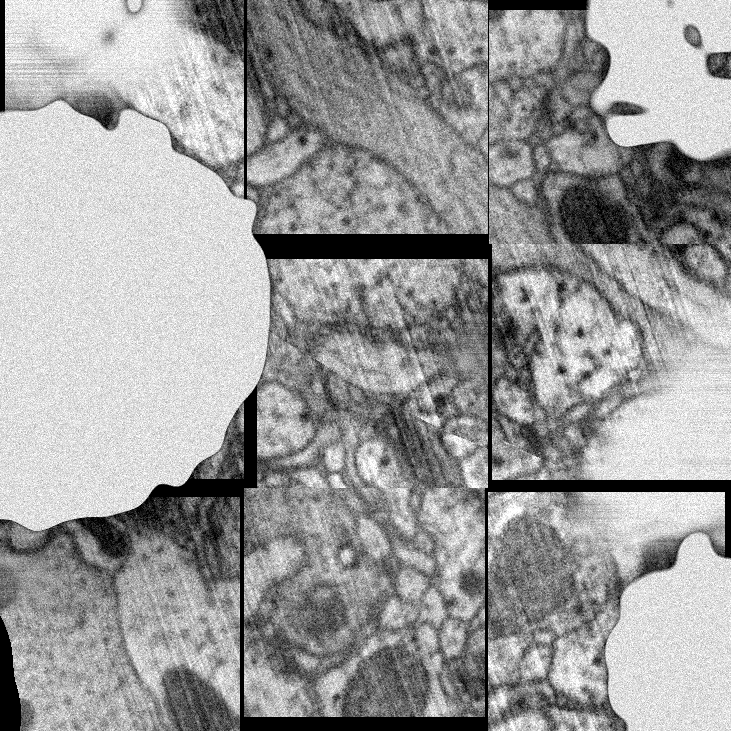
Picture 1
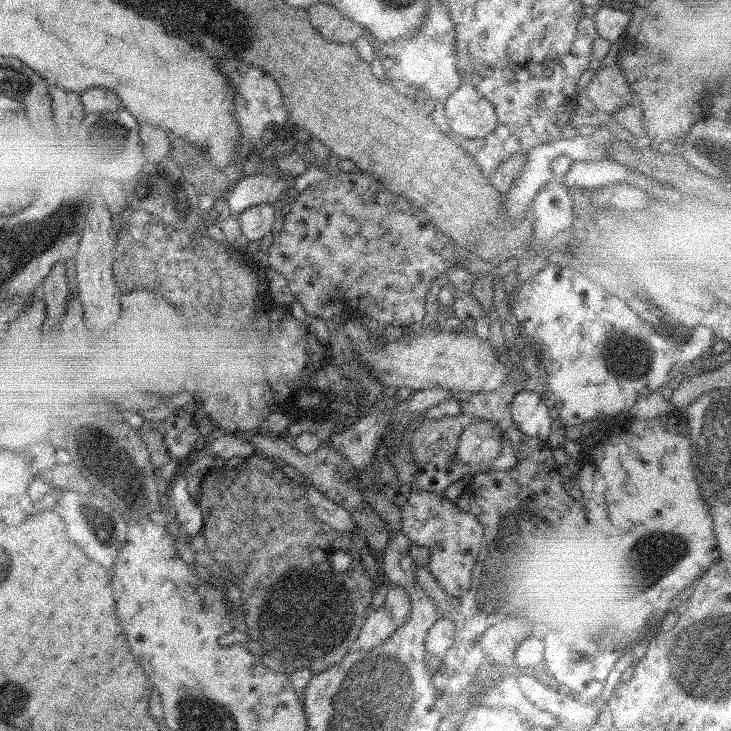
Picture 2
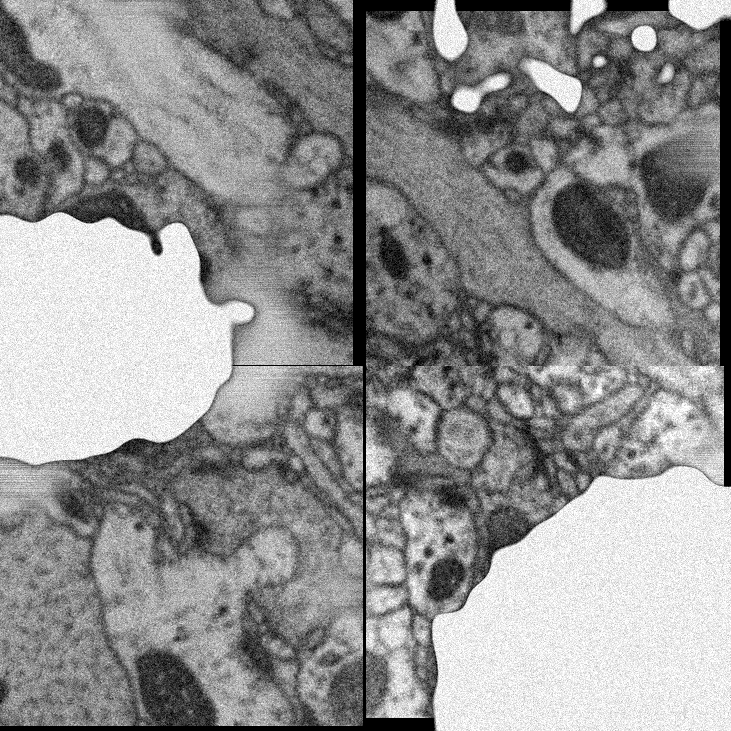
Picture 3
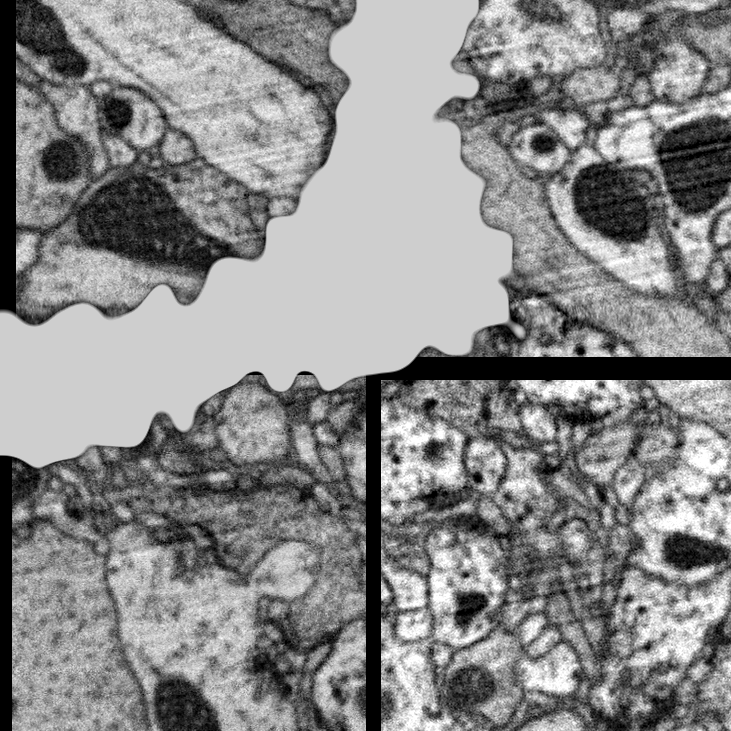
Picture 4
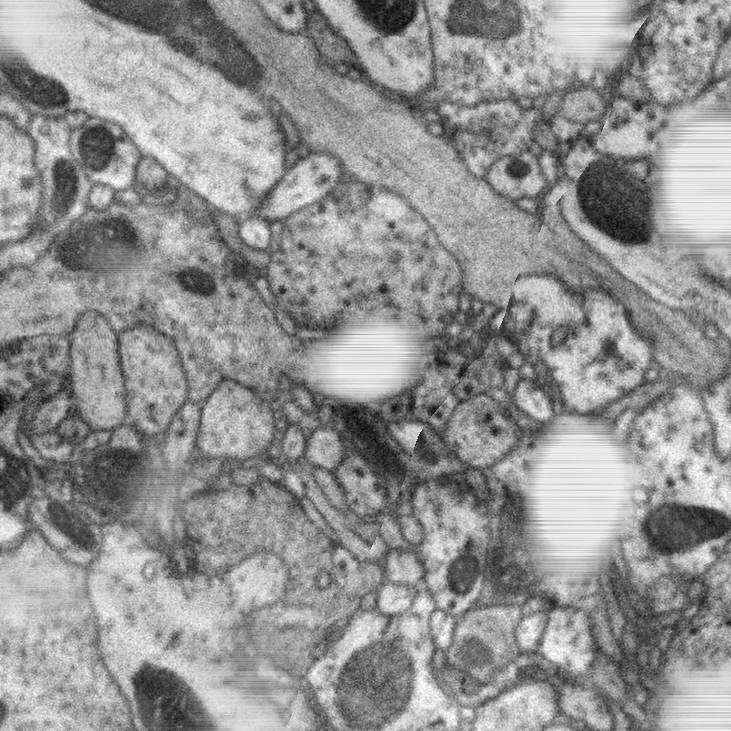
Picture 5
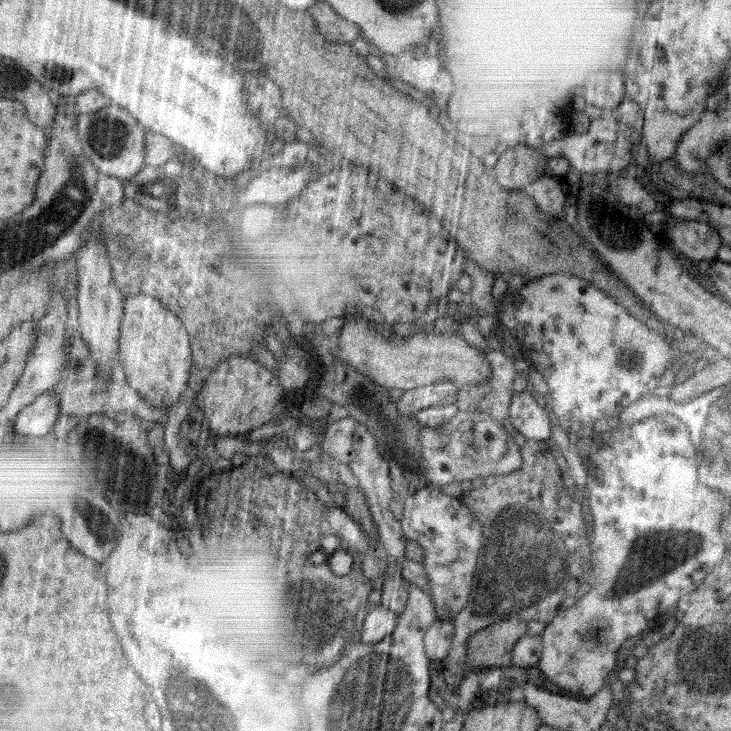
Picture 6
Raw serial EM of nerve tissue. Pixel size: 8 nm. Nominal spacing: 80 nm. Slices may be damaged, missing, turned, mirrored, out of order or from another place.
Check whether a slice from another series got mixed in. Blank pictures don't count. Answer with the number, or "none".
none

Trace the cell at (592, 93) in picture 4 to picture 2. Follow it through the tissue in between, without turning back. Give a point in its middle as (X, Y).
(609, 91)

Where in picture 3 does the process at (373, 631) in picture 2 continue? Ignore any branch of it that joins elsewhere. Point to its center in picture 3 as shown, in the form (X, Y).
(382, 600)

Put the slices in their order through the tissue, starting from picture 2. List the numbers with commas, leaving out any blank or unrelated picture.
2, 6, 1, 5, 3, 4

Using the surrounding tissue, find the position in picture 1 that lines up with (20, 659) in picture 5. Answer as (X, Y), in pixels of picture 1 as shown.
(43, 661)

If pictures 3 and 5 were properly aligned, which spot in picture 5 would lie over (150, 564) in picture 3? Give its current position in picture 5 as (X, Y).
(145, 586)

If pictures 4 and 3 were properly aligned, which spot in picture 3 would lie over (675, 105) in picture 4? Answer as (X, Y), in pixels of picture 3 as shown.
(649, 125)

